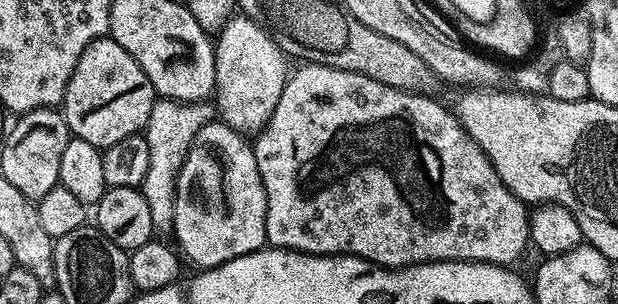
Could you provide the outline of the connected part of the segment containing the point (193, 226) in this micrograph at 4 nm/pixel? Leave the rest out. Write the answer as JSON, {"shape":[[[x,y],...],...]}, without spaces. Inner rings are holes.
{"shape":[[[210,121],[202,129],[198,129],[198,133],[190,145],[190,149],[184,155],[184,160],[180,166],[180,172],[178,172],[176,175],[176,196],[174,197],[174,209],[172,210],[171,234],[173,236],[176,235],[176,240],[174,240],[174,243],[178,248],[179,254],[183,256],[187,262],[189,259],[189,261],[194,265],[193,268],[196,269],[217,267],[226,261],[234,261],[234,257],[242,257],[246,253],[254,253],[255,251],[259,251],[261,247],[267,244],[266,189],[262,185],[262,177],[258,173],[256,152],[254,150],[253,144],[249,142],[245,136],[238,134],[234,128],[226,126],[225,123],[221,123],[219,121]]]}

